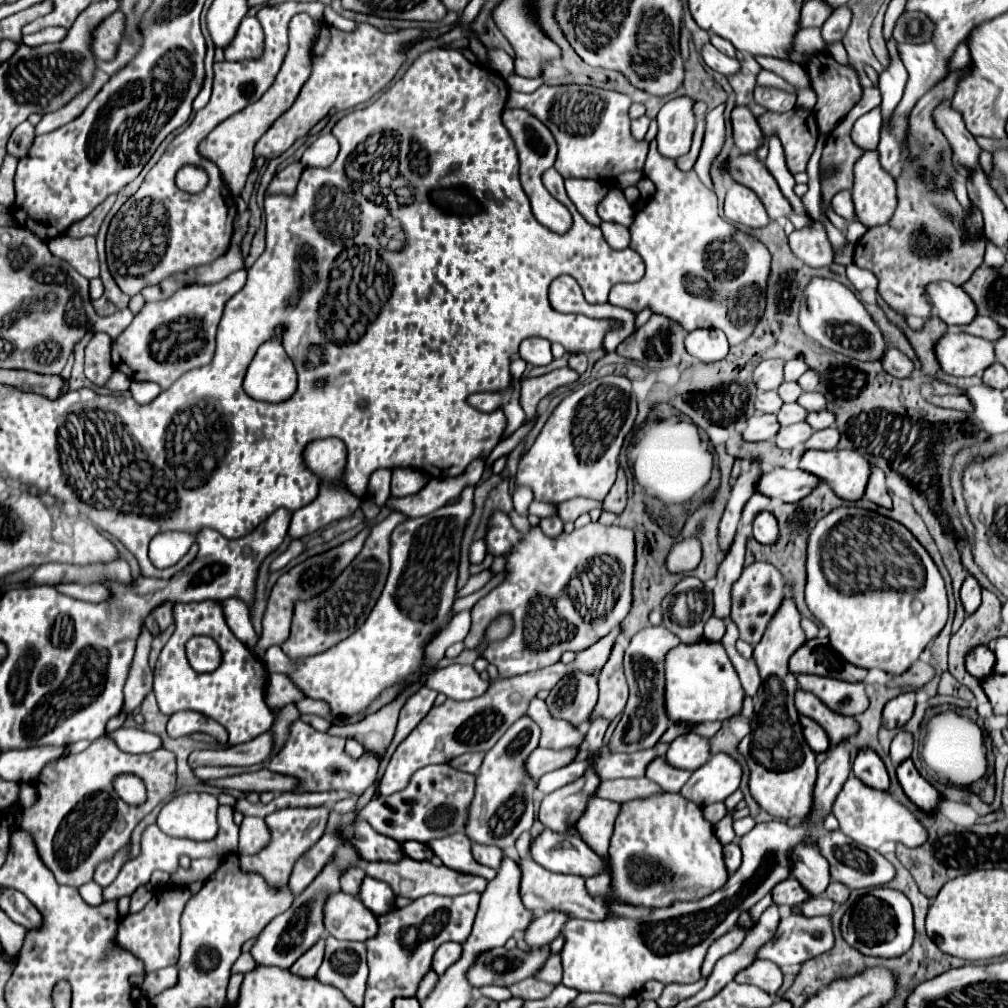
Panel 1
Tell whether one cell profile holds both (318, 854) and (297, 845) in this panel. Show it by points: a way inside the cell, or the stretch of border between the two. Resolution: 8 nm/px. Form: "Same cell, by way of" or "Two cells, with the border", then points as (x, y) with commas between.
Two cells, with the border (287, 887), (298, 858), (312, 848), (327, 831)

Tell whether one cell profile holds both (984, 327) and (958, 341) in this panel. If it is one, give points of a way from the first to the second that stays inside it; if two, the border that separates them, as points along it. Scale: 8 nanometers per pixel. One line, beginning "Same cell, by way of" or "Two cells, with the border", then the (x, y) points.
Two cells, with the border (957, 328), (962, 332), (971, 334), (972, 336), (977, 336), (980, 338), (985, 338), (989, 341), (993, 341)

